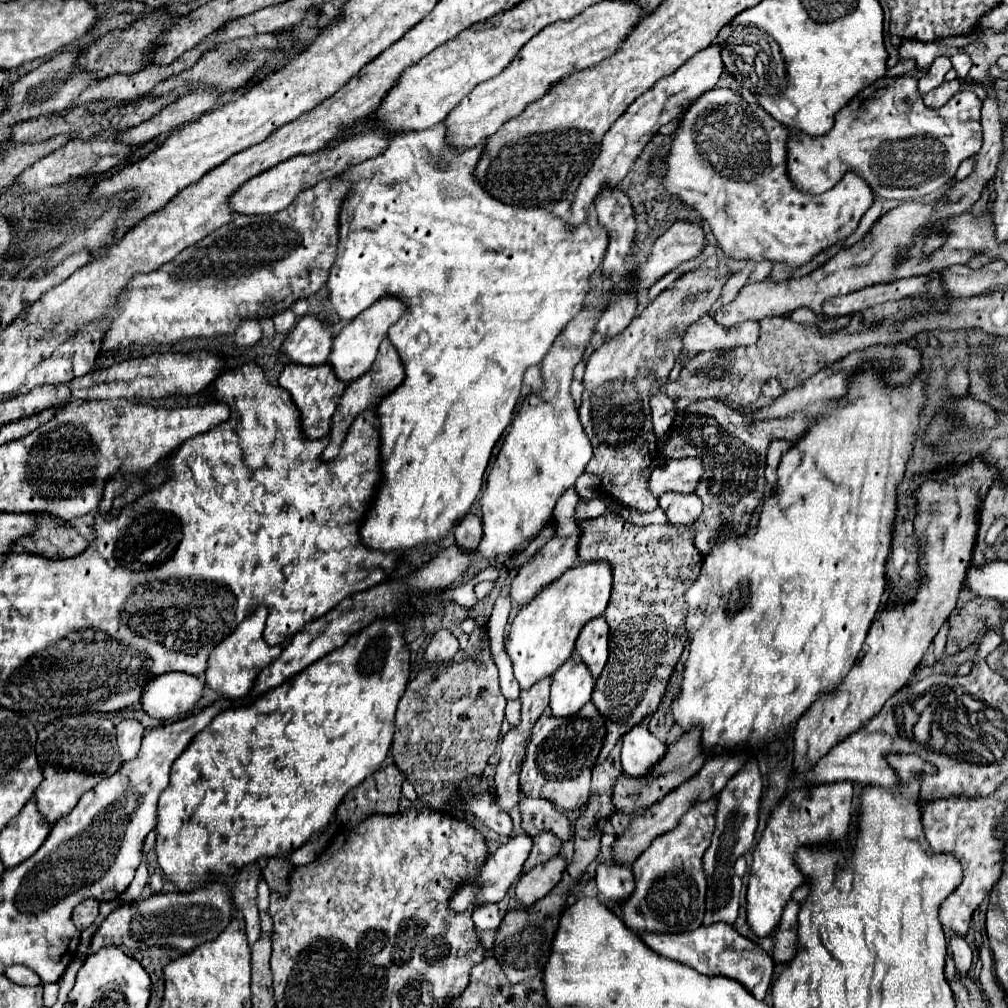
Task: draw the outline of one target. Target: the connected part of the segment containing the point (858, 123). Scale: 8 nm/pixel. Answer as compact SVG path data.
M882 77L860 91L844 109L836 113L834 127L828 133L810 137L796 131L788 137L788 177L798 191L820 195L836 185L846 171L854 171L870 185L874 197L918 201L946 187L950 179L954 179L960 161L980 151L980 107L982 101L972 91L958 91L946 105L928 109L918 91L918 77Z

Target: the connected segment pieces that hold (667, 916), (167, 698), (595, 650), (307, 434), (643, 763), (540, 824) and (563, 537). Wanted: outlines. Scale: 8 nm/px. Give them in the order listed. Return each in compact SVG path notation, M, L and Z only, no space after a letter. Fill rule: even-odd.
M716 797L706 803L694 805L680 819L676 829L672 829L670 833L658 835L650 843L650 847L632 863L636 889L632 891L632 895L628 899L618 903L618 907L622 911L622 921L628 929L632 929L638 935L642 935L642 933L688 933L702 925L702 917L706 911L706 907L704 907L706 879L704 879L704 871L702 871L702 857L704 857L706 849L710 847L710 837L714 831L714 807L716 807Z
M168 673L144 689L142 707L154 719L172 719L190 713L202 699L204 683L196 675Z
M604 617L592 619L592 623L588 623L584 631L580 631L574 655L586 663L594 679L600 677L608 659L608 623L604 621Z
M290 363L284 367L280 379L278 379L280 387L284 387L294 405L300 411L300 425L302 425L302 435L304 439L322 439L328 435L328 427L330 427L330 417L346 389L344 383L340 383L336 379L336 375L332 375L332 369L328 367L328 363L320 365L320 367L304 367L298 363Z
M640 723L622 737L622 769L632 777L640 777L662 759L664 751L666 745Z
M526 797L520 803L520 813L522 813L522 827L526 835L534 837L546 829L546 831L552 831L564 843L572 839L570 821L548 799Z
M570 487L568 491L564 491L554 507L554 515L556 515L556 537L550 539L540 551L538 555L522 565L516 573L516 577L512 579L510 583L510 603L512 605L526 605L530 603L542 589L546 589L552 581L556 581L562 573L566 573L568 569L572 569L574 565L578 565L578 555L576 555L576 543L578 543L578 537L580 537L580 529L578 529L578 523L576 523L576 505L578 505L580 497L578 493L574 491L574 487Z

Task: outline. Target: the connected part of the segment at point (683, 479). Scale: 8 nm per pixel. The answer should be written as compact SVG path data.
M686 457L678 461L666 461L664 467L656 467L650 475L650 487L656 497L664 491L680 491L680 493L694 493L700 477L704 473L704 461L696 457Z

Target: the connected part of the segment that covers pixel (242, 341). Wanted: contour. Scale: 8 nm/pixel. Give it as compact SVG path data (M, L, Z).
M244 323L244 327L240 327L240 331L236 331L234 335L234 341L240 347L252 347L260 343L260 339L262 339L260 323Z

